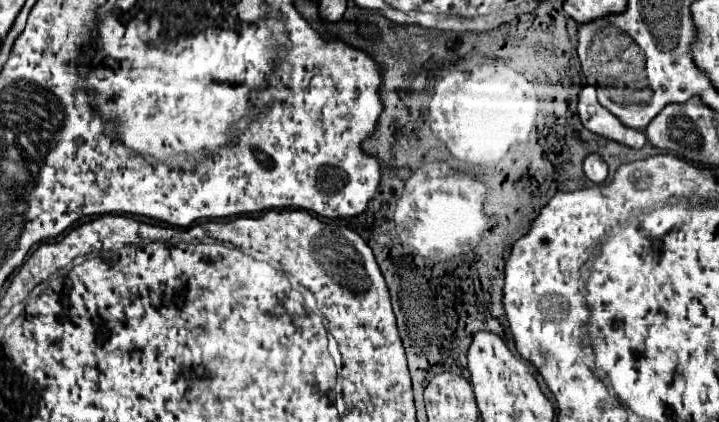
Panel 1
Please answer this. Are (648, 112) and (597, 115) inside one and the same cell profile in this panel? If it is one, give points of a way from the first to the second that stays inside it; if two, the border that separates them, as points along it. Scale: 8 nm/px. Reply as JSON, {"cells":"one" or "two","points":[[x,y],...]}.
{"cells":"two","points":[[599,95],[598,101],[601,103],[601,106],[607,108],[613,116],[619,118],[623,126],[628,126],[645,133]]}

